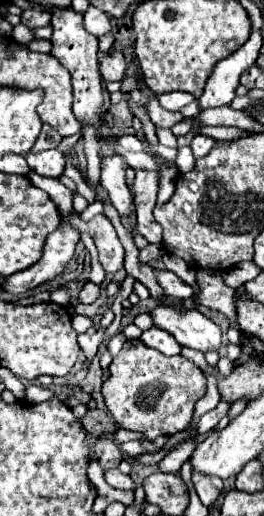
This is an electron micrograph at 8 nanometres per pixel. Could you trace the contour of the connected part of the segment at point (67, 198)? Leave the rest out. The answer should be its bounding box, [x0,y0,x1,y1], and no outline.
[27,171,73,215]

